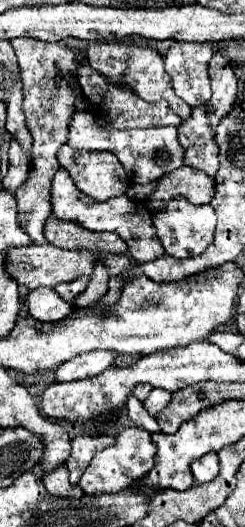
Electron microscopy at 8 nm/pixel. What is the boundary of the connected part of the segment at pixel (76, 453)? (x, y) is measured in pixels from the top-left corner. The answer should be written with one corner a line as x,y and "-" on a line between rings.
83,434
83,436
75,436
71,444
73,444
73,450
71,450
71,456
67,458
65,464
69,470
69,482
77,484
79,476
89,466
91,458
99,450
113,444
113,436
87,436
87,434

